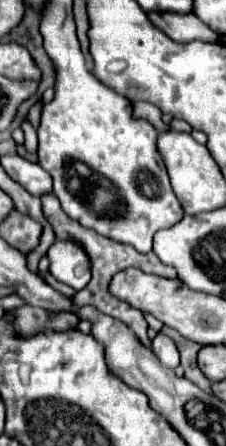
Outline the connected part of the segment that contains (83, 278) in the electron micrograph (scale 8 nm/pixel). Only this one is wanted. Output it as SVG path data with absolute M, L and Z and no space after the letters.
M56 240L48 250L50 274L62 282L72 286L74 290L82 290L90 280L90 260L86 252L76 242Z

